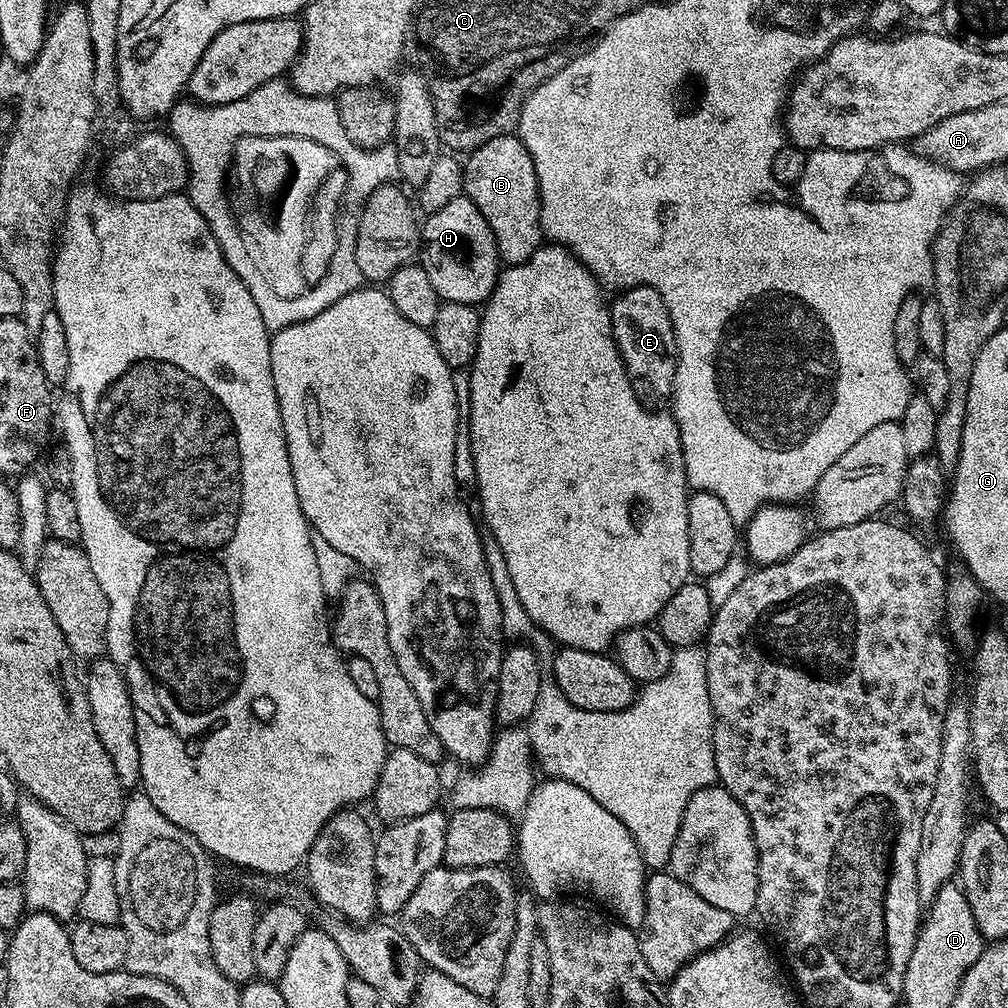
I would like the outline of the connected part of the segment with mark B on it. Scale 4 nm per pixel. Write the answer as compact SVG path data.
M511 134L498 138L493 138L490 142L486 142L484 146L474 149L473 152L467 153L466 159L463 161L464 166L464 190L463 195L470 198L470 202L474 202L474 206L478 206L478 210L482 210L482 218L486 218L486 222L490 226L490 230L494 234L494 242L496 249L500 251L500 259L505 265L511 266L513 264L521 264L526 262L535 254L536 251L542 247L542 229L540 227L540 191L538 190L538 180L536 178L536 171L534 164L530 158L530 154L526 150L526 146L520 141L519 135Z

